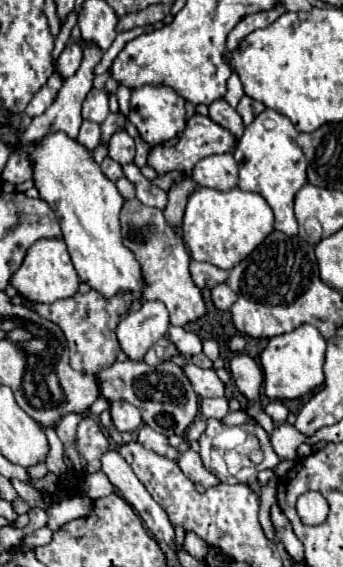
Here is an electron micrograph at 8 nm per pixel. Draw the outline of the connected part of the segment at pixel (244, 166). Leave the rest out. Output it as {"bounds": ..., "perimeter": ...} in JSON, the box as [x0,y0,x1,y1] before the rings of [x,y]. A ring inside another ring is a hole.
{"bounds":[233,109,307,235],"perimeter":[[[265,109],[251,125],[245,127],[245,133],[233,151],[235,161],[239,161],[239,189],[259,193],[275,213],[275,229],[287,235],[297,235],[293,199],[295,193],[307,183],[307,159],[301,147],[295,143],[297,135],[297,129],[291,125],[291,121],[287,121],[287,117],[273,109]]]}

